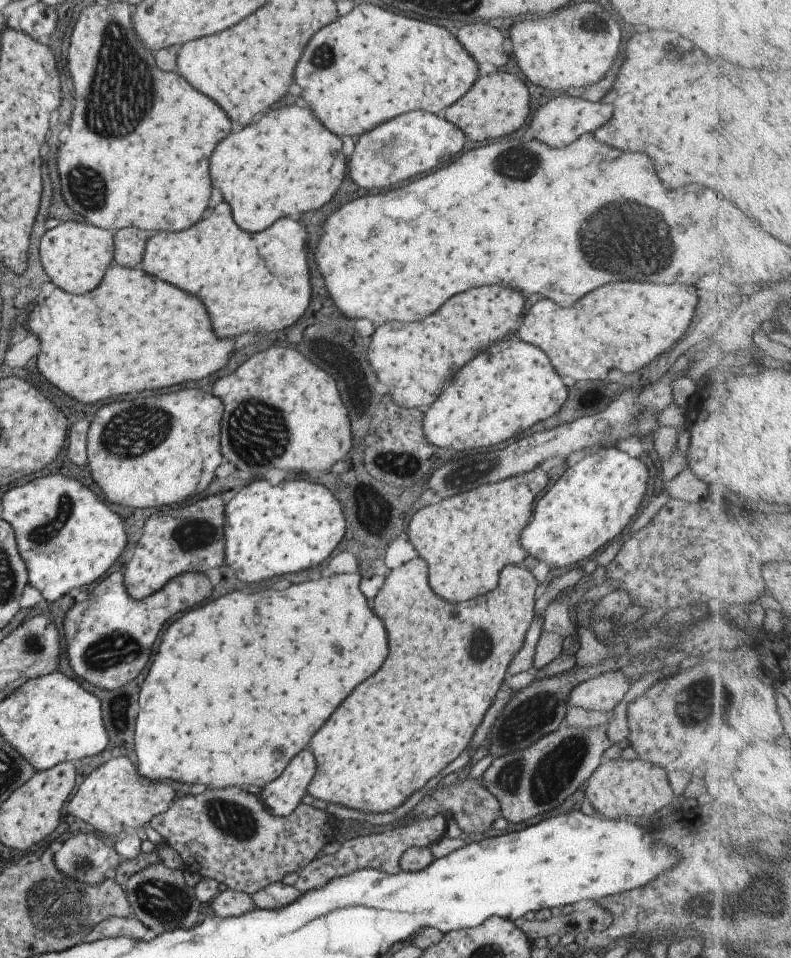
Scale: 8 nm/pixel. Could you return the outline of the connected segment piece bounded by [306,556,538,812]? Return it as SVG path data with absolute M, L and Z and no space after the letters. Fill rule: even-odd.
M419 556L387 570L383 576L382 585L373 598L373 612L385 624L389 654L381 668L361 682L337 706L323 728L313 734L311 750L319 770L315 771L306 790L313 798L326 803L364 812L387 812L397 808L468 746L475 728L492 705L491 700L503 680L501 676L505 674L507 664L521 648L533 618L533 593L538 584L525 568L507 564L499 572L499 584L491 592L453 606L431 592L427 584L427 568Z

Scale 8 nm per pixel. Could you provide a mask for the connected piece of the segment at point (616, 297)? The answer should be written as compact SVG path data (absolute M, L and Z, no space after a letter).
M610 282L589 292L581 300L563 308L543 298L523 314L517 334L521 341L536 346L547 356L555 372L571 376L573 380L603 380L609 370L623 374L643 370L653 358L671 348L679 338L681 341L694 326L694 310L699 298L693 286L685 284L647 284L647 282Z

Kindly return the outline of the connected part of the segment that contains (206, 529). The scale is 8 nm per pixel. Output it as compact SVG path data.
M209 496L181 508L167 508L151 514L133 553L123 566L125 592L133 600L143 600L169 579L185 573L203 573L224 564L223 506L220 496Z

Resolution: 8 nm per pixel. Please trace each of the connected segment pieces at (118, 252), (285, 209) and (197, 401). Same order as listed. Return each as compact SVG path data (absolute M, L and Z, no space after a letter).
M125 228L119 230L113 235L113 263L119 266L127 266L127 268L139 268L141 262L141 254L143 254L143 244L145 244L147 236L143 230L137 228Z
M281 106L269 110L257 122L247 124L235 134L229 134L209 160L209 178L213 188L217 188L231 208L233 222L245 232L261 232L271 226L277 218L305 214L327 204L337 192L341 180L347 180L346 162L341 154L341 140L327 132L313 114L303 106Z
M183 388L177 392L153 396L137 394L131 400L111 402L99 408L87 432L87 465L93 482L99 486L107 502L129 508L157 508L161 504L175 504L201 494L209 480L213 480L213 470L221 464L221 412L221 402L197 388Z

